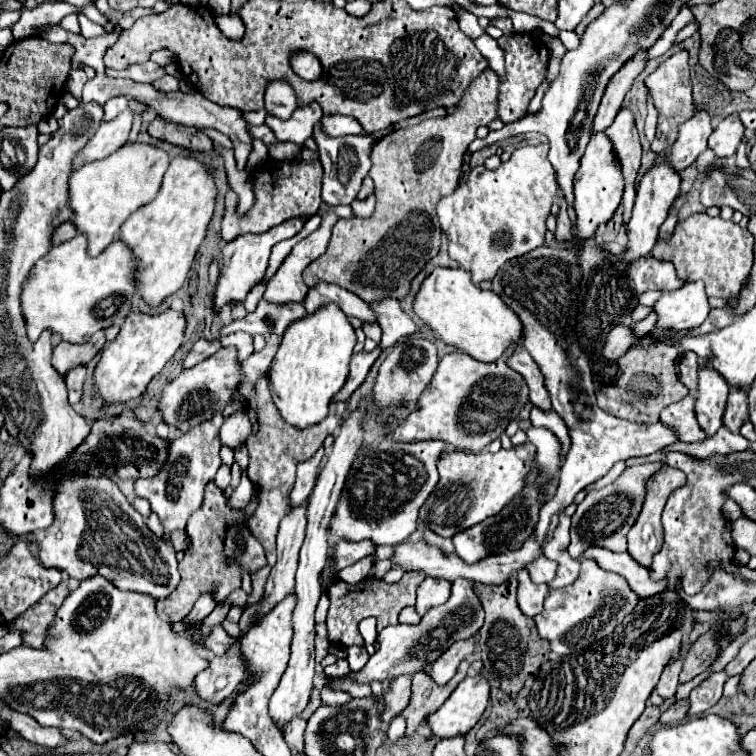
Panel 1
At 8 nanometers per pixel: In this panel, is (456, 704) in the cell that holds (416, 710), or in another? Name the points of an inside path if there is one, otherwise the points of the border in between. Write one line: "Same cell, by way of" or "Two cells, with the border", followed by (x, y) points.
Two cells, with the border (425, 722), (430, 714), (436, 712), (448, 700), (450, 694), (454, 693), (456, 686), (467, 676)

